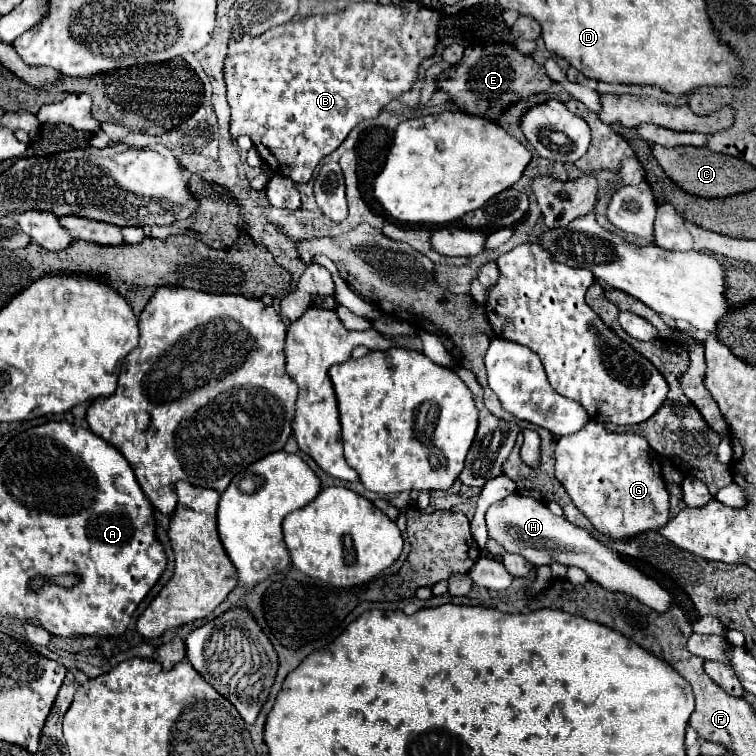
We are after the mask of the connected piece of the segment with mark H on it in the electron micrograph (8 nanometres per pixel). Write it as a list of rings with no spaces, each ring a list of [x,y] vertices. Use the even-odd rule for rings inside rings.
[[[511,494],[491,504],[485,514],[485,522],[487,522],[489,538],[501,544],[505,552],[521,554],[533,566],[543,566],[553,562],[561,562],[565,566],[577,566],[585,570],[587,576],[607,592],[627,594],[655,612],[667,612],[673,606],[673,598],[663,586],[659,586],[655,580],[645,576],[633,564],[625,562],[615,550],[589,536],[587,530],[573,526],[569,520],[551,514],[545,504],[541,504],[531,496]]]

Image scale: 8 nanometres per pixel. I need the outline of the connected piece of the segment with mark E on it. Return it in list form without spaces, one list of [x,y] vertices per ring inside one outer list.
[[[493,44],[493,46],[469,46],[467,56],[455,64],[453,70],[437,82],[437,86],[453,96],[463,112],[495,120],[507,106],[519,100],[519,96],[539,94],[551,86],[545,68],[533,62],[531,56],[521,54],[513,46]]]

